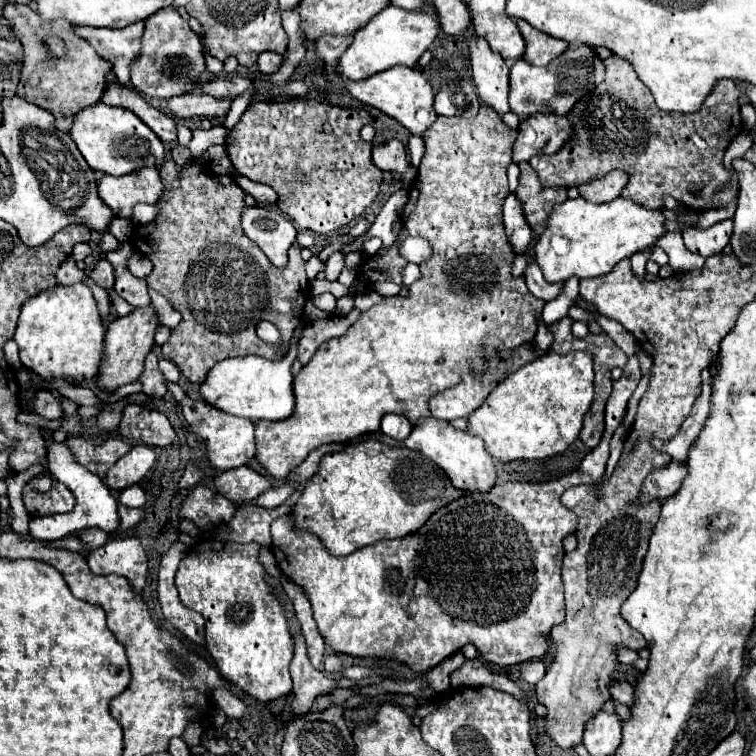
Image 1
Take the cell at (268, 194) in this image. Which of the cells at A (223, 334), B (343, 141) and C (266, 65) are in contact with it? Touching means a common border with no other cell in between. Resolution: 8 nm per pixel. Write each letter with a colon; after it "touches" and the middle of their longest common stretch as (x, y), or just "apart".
A: touches (238, 184)
B: touches (260, 181)
C: apart

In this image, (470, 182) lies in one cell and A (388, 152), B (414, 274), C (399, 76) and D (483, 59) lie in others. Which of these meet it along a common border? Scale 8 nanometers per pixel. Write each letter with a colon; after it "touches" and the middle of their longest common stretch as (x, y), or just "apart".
A: touches (414, 178)
B: touches (420, 278)
C: touches (431, 125)
D: touches (493, 108)

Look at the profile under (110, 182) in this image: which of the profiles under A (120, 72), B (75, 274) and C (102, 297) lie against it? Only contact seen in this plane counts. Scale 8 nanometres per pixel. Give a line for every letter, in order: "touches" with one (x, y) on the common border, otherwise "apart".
A: apart
B: apart
C: apart

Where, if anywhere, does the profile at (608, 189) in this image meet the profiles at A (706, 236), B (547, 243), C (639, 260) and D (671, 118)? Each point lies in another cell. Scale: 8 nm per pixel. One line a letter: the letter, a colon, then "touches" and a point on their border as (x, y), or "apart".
A: apart
B: touches (598, 203)
C: apart
D: touches (606, 174)

